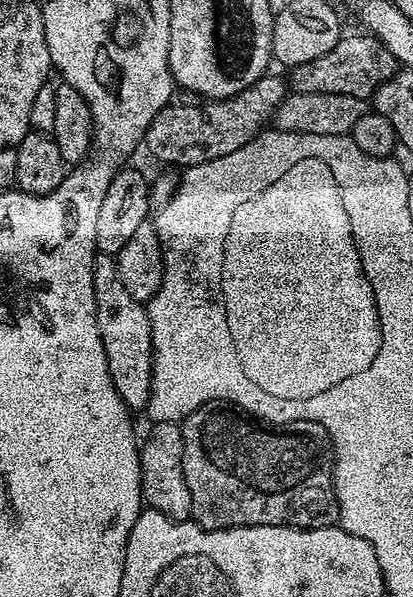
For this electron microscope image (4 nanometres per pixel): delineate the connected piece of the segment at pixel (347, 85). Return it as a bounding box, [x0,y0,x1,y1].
[290,35,393,98]

